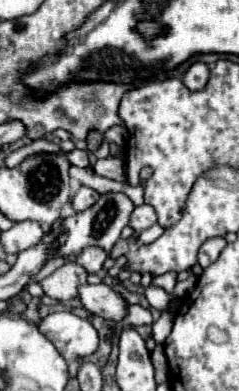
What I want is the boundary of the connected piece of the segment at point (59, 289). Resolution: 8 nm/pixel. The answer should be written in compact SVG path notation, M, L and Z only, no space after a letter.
M69 260L61 268L57 268L53 274L41 280L43 292L59 302L67 302L71 298L77 298L79 284L87 284L87 270L81 264L75 264Z

